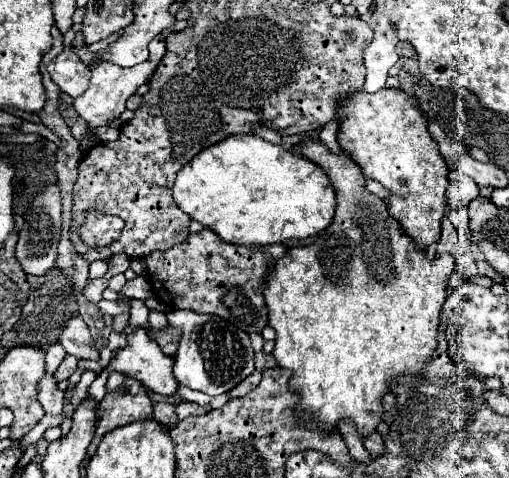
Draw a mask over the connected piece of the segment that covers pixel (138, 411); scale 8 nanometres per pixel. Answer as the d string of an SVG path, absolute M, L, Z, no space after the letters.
M126 377L120 389L106 393L106 397L98 405L98 425L94 429L94 439L88 447L88 455L92 457L104 437L104 433L152 417L152 401L144 391L144 385L136 379Z

